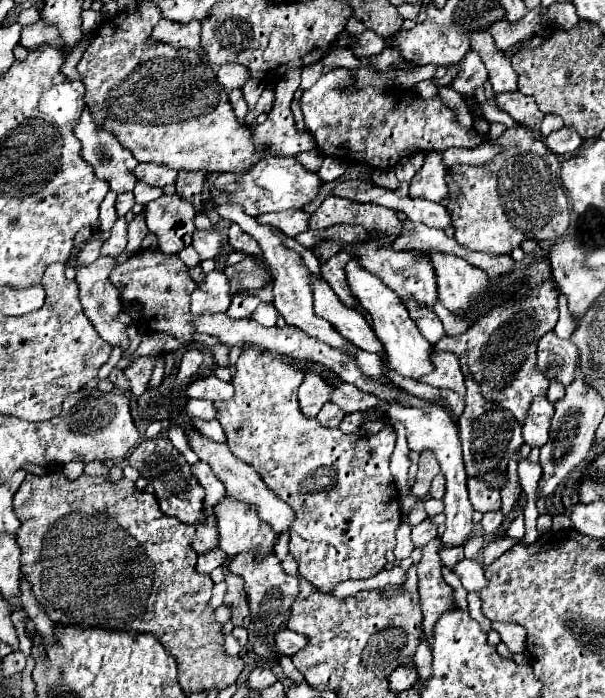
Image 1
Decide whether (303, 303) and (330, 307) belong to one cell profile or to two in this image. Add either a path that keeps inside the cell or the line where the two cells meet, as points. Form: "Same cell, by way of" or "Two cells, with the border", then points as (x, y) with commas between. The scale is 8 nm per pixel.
Two cells, with the border (310, 274), (314, 297), (314, 312), (333, 325), (346, 340), (351, 341), (351, 343), (365, 351), (378, 353), (381, 359), (384, 360)

